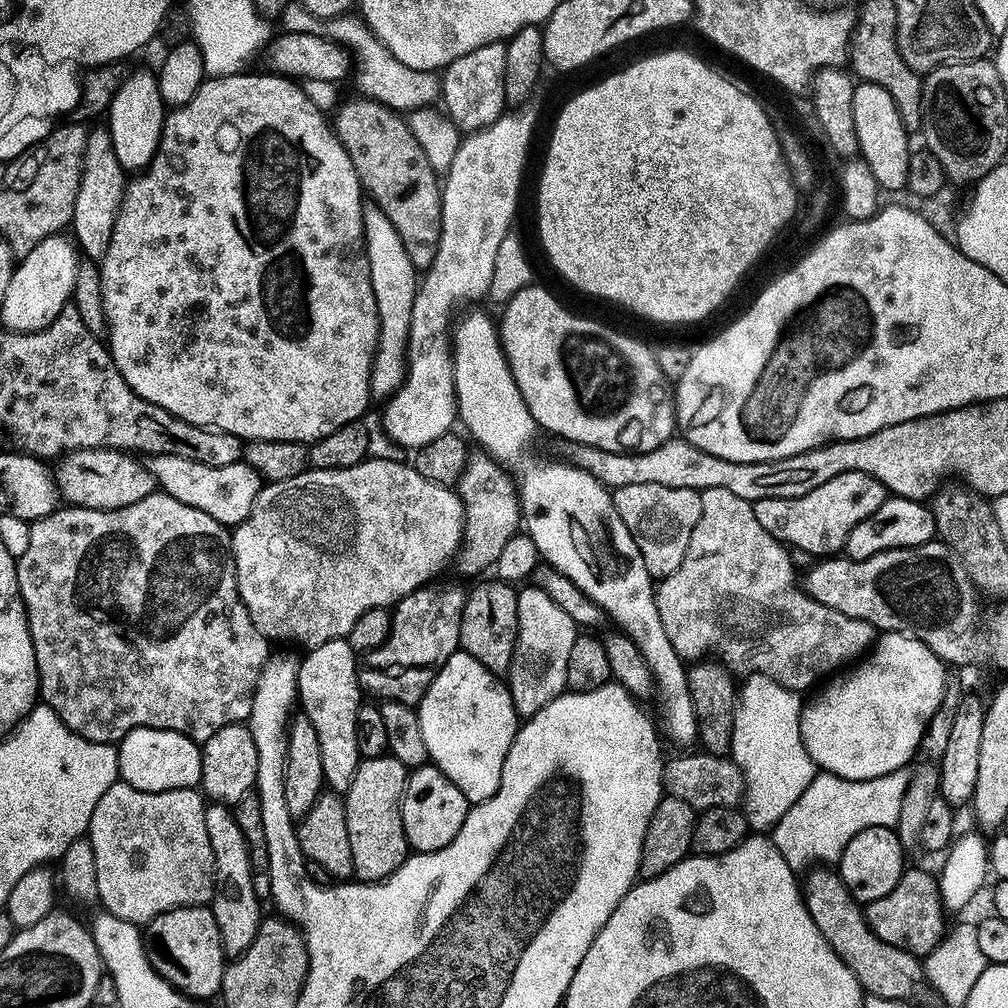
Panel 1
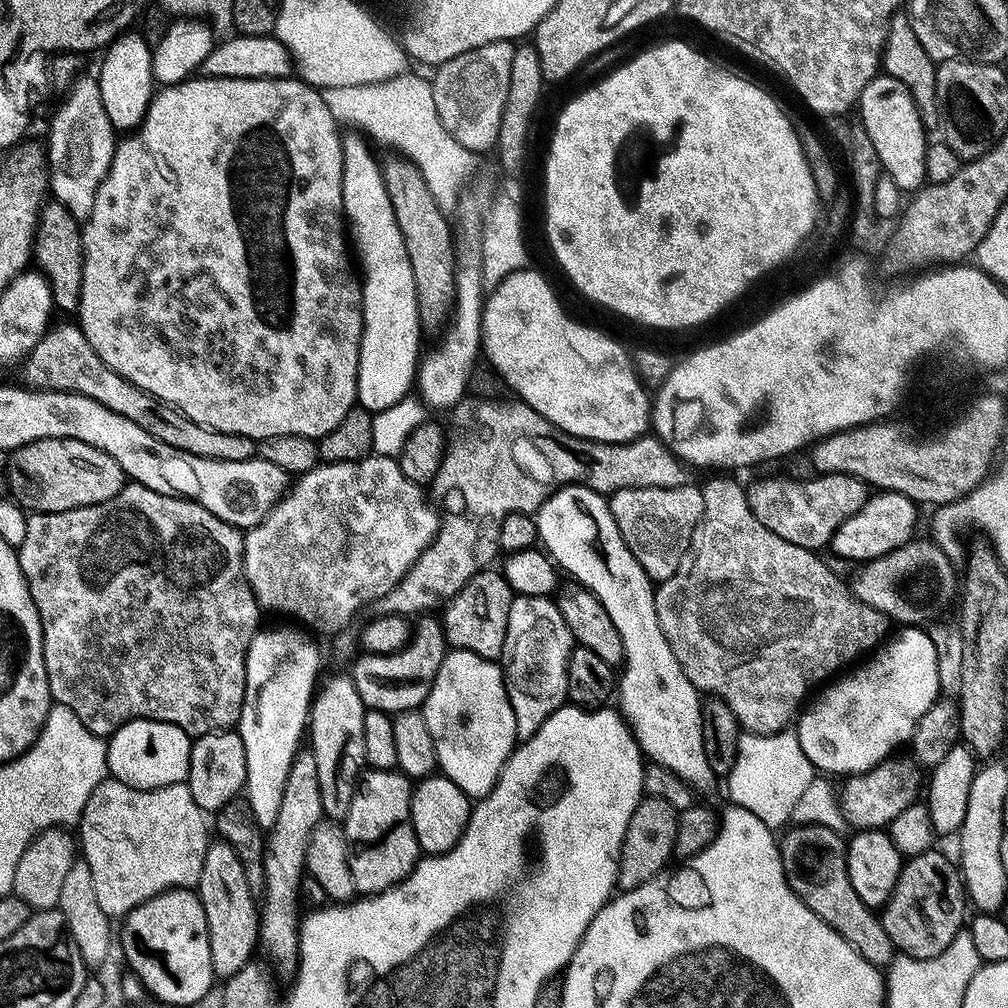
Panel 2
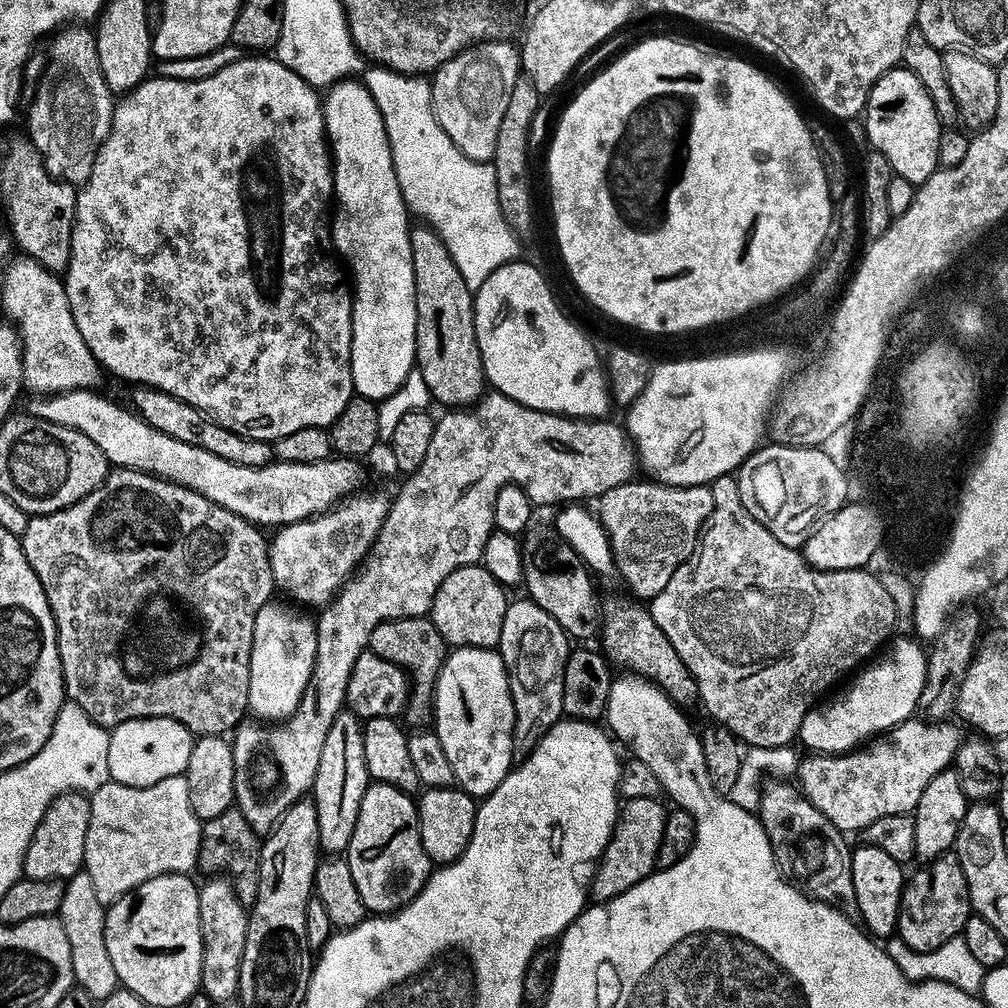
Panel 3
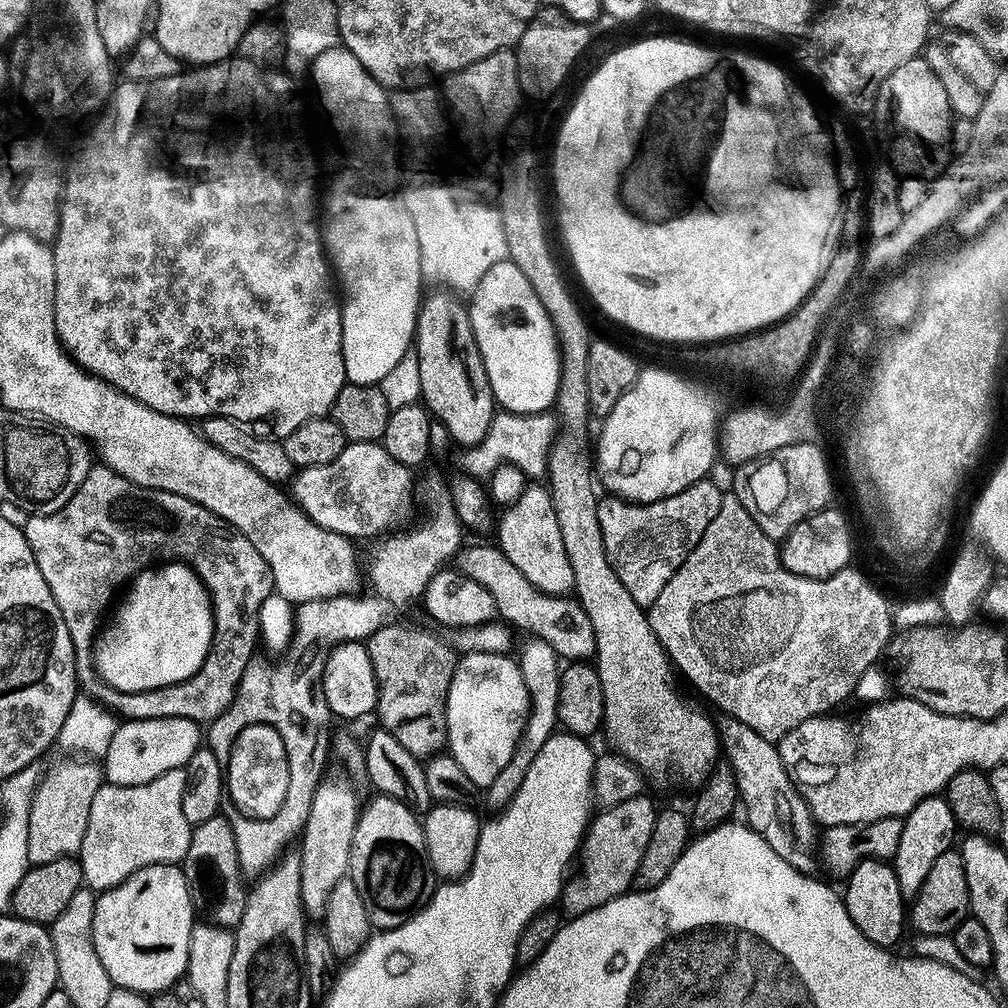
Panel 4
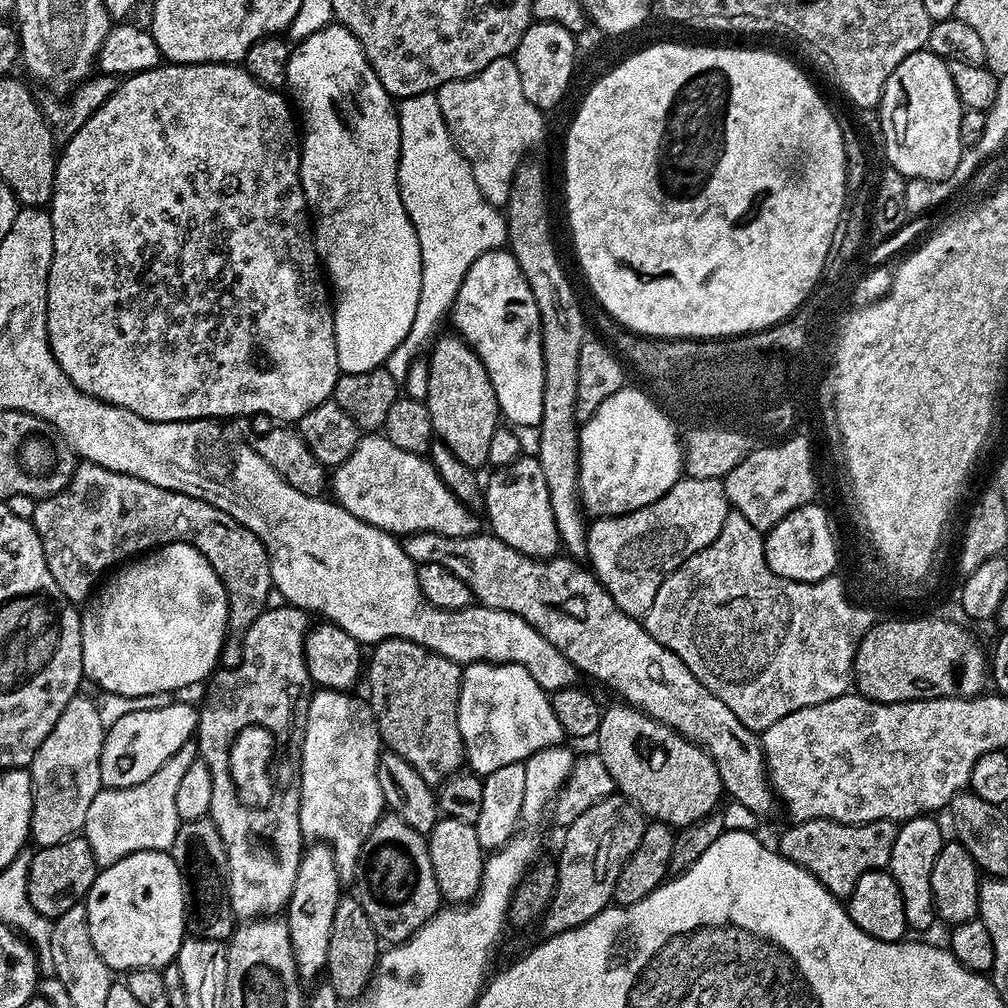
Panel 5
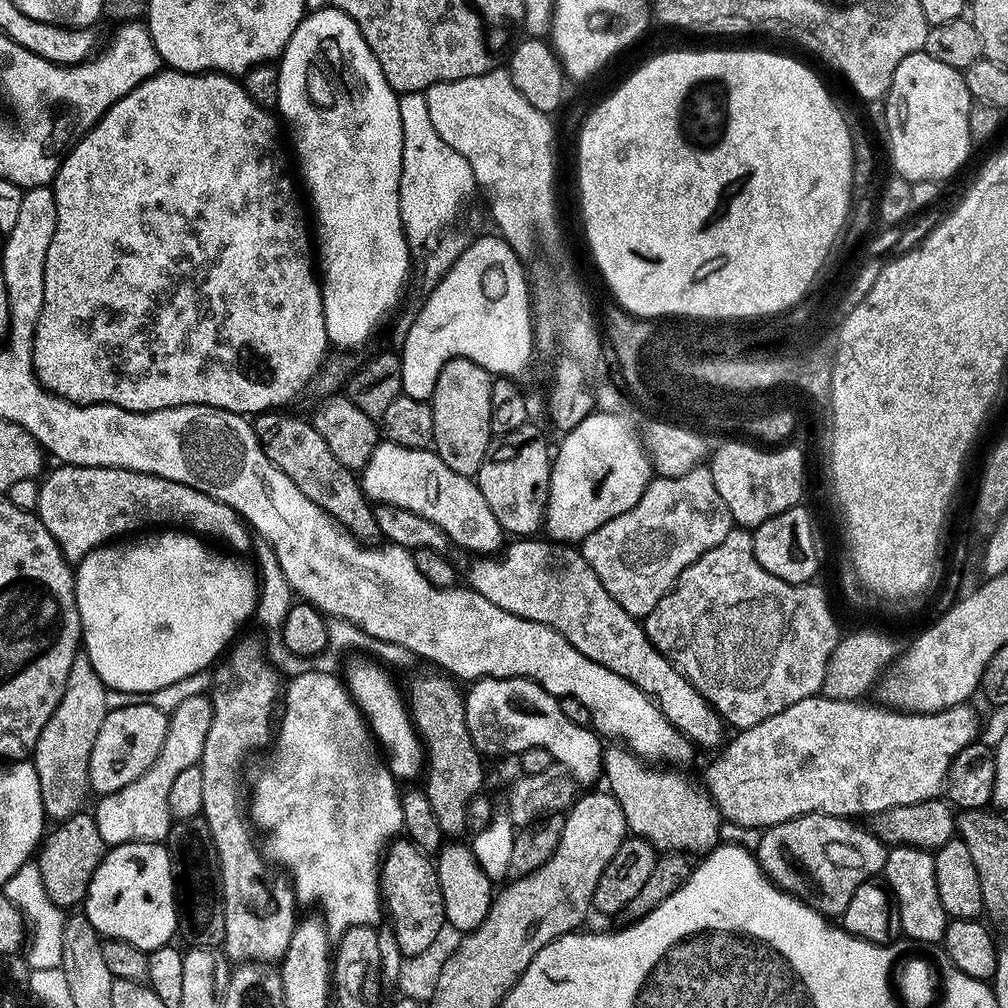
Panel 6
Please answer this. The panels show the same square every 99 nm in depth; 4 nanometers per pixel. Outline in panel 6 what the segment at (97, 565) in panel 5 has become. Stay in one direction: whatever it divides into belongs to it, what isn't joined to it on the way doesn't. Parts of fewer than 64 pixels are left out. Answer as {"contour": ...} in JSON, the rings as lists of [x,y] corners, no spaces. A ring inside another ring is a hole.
{"contour":[[[60,464],[52,473],[50,472],[39,481],[40,493],[34,511],[46,526],[46,530],[50,530],[50,534],[63,550],[64,557],[70,562],[79,562],[85,556],[90,555],[95,548],[105,547],[117,538],[127,537],[124,536],[127,532],[136,532],[139,528],[152,530],[157,526],[183,526],[189,533],[199,534],[204,538],[213,536],[214,539],[225,540],[226,543],[233,544],[236,548],[244,548],[248,544],[250,532],[242,517],[226,502],[218,502],[210,498],[210,494],[202,490],[194,490],[194,486],[186,486],[170,478],[125,468]]]}

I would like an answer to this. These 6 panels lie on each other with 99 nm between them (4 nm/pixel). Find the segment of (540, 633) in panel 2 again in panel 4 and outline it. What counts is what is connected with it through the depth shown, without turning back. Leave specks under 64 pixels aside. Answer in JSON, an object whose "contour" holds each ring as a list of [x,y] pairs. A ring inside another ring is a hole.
{"contour":[[[535,638],[525,640],[527,641],[520,648],[518,663],[522,682],[528,691],[528,717],[524,723],[518,746],[514,746],[514,754],[510,754],[510,762],[506,762],[506,766],[502,766],[498,778],[494,778],[494,782],[490,782],[490,786],[486,790],[489,802],[496,804],[495,806],[507,804],[509,800],[512,800],[514,794],[518,794],[518,790],[526,778],[526,770],[530,766],[530,762],[534,762],[534,758],[538,758],[542,746],[558,728],[556,711],[558,710],[561,661],[558,659],[556,651],[544,640]]]}

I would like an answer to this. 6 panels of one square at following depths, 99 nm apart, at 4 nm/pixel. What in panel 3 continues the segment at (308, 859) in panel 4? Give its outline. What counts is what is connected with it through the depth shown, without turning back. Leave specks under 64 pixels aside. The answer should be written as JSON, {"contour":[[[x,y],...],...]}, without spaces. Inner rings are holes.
{"contour":[[[343,710],[334,718],[334,724],[326,735],[326,742],[319,759],[316,781],[310,796],[318,810],[318,838],[321,849],[328,854],[344,854],[354,834],[354,822],[358,822],[358,806],[362,806],[362,794],[366,794],[370,777],[366,770],[366,758],[362,750],[364,730],[354,713]]]}

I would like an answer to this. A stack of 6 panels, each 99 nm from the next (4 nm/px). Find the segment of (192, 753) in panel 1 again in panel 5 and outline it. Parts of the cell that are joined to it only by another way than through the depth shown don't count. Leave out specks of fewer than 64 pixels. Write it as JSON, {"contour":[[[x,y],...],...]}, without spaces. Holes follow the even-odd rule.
{"contour":[[[171,702],[162,709],[138,710],[107,725],[100,759],[100,782],[105,788],[125,788],[146,782],[162,762],[195,737],[197,709],[188,704]]]}

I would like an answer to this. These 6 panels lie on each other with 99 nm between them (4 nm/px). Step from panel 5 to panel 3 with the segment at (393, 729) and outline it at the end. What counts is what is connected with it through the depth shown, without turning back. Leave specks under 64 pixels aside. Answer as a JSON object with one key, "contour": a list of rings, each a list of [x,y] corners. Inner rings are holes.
{"contour":[[[411,616],[382,622],[378,626],[374,626],[374,634],[370,634],[367,651],[404,669],[410,681],[406,717],[408,716],[409,722],[413,724],[411,727],[420,730],[431,725],[434,720],[436,679],[442,670],[446,655],[446,645],[442,634],[438,634],[431,619],[428,616]]]}

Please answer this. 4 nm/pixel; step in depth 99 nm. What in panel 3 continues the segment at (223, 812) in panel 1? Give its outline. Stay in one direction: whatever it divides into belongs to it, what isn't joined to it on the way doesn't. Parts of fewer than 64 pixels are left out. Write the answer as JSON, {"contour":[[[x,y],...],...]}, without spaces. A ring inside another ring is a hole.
{"contour":[[[212,878],[204,883],[208,884],[199,885],[200,901],[198,902],[200,929],[204,935],[200,986],[203,995],[208,995],[212,1000],[235,1001],[240,990],[242,950],[246,950],[248,912],[245,905],[243,908],[239,898],[236,897],[237,889],[227,879]]]}

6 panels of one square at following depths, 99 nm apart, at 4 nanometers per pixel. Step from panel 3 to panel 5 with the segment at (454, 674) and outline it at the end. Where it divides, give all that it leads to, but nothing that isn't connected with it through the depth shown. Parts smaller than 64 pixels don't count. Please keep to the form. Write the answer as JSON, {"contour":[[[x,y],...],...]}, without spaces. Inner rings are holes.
{"contour":[[[481,662],[469,664],[464,668],[464,677],[462,678],[460,697],[458,698],[458,730],[462,730],[462,742],[464,743],[464,755],[467,767],[481,778],[490,775],[494,770],[498,770],[507,764],[521,763],[538,750],[559,745],[565,739],[565,734],[558,722],[558,718],[554,718],[554,710],[552,709],[549,693],[542,686],[538,686],[538,682],[525,670],[522,664],[485,664]]]}

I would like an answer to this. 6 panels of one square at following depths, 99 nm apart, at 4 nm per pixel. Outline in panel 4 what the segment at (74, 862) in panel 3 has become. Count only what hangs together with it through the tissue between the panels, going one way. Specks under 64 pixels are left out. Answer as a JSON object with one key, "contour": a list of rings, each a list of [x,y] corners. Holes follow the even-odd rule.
{"contour":[[[80,758],[68,759],[72,760],[60,760],[48,769],[45,767],[36,784],[36,793],[32,796],[30,806],[30,826],[26,834],[29,865],[54,862],[63,856],[75,857],[82,846],[82,838],[86,838],[90,802],[94,802],[94,794],[98,794],[100,789],[102,768],[96,762],[85,762]]]}

